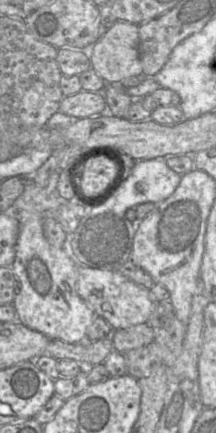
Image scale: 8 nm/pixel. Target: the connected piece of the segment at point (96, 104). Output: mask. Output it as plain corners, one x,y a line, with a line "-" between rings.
83,89
71,96
65,96
59,106
59,112
75,118
100,116
107,108
104,90
89,92

